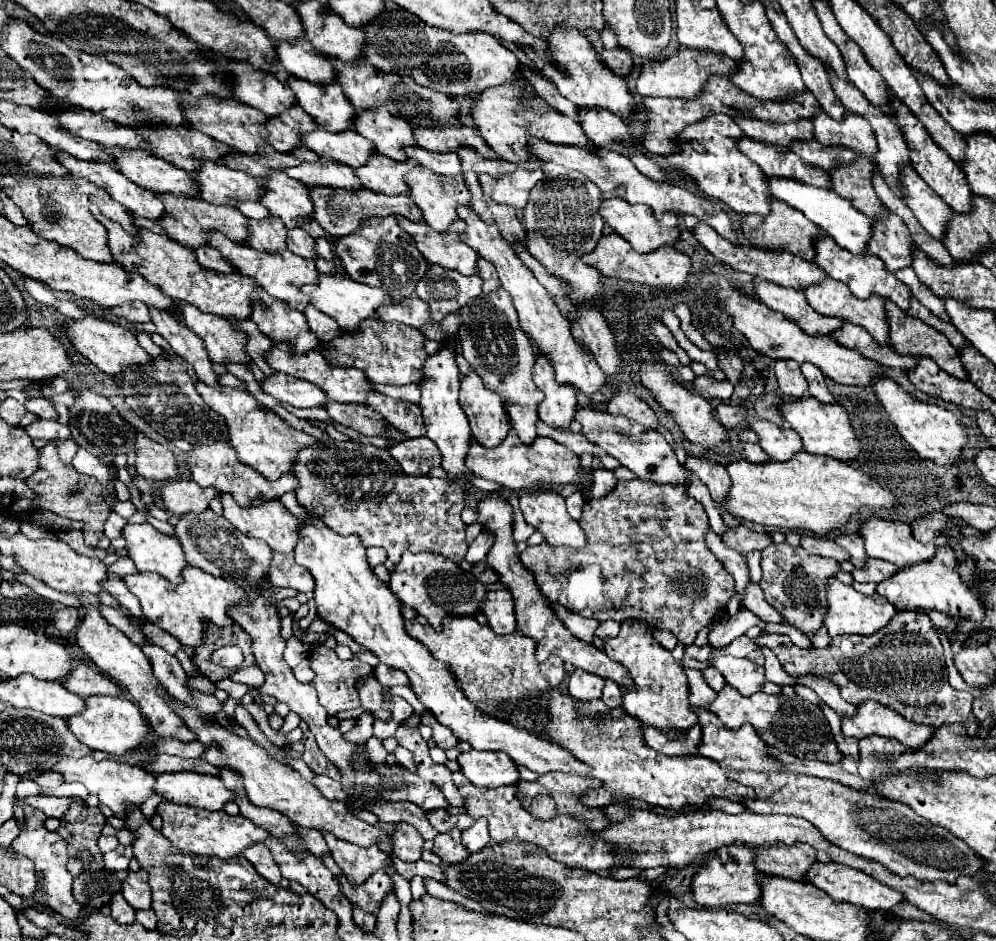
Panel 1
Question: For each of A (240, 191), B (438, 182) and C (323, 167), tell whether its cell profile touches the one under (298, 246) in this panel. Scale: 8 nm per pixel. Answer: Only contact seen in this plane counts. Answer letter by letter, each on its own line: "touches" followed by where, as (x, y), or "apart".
A: apart
B: apart
C: apart

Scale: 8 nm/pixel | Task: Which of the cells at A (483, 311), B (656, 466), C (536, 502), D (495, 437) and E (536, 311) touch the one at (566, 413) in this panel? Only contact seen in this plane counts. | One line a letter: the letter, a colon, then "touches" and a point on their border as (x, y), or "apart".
A: touches (537, 387)
B: touches (576, 411)
C: apart
D: apart
E: touches (554, 373)

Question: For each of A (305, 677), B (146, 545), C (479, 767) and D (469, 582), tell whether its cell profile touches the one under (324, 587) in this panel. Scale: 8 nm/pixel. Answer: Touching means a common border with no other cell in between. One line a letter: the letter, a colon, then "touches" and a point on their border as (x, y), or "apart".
A: apart
B: apart
C: touches (497, 751)
D: touches (394, 594)

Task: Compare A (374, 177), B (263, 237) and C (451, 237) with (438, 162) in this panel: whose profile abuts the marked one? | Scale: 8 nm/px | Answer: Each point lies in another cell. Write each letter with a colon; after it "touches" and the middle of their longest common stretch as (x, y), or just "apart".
A: touches (415, 160)
B: apart
C: apart

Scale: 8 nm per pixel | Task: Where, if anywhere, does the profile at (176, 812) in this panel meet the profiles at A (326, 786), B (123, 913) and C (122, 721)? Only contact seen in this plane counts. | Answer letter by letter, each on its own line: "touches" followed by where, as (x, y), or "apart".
A: apart
B: apart
C: apart

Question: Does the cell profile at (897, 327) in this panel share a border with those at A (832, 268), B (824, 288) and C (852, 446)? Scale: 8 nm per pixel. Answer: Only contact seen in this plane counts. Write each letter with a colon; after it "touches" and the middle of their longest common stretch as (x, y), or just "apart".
A: touches (902, 309)
B: touches (887, 323)
C: apart

